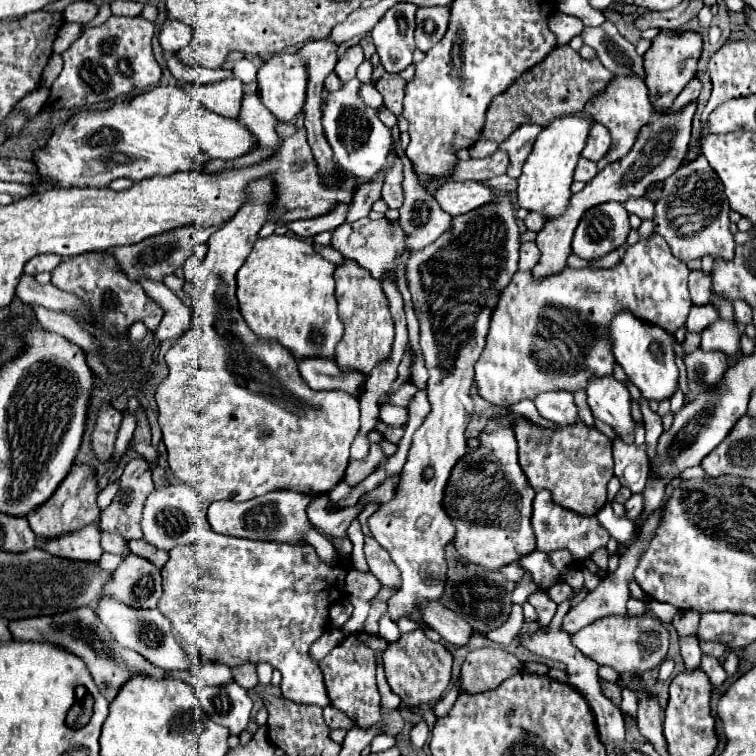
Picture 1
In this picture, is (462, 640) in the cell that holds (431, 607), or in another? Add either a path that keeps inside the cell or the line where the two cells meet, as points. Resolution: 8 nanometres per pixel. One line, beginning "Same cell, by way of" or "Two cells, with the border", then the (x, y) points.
Same cell, by way of (449, 623)

